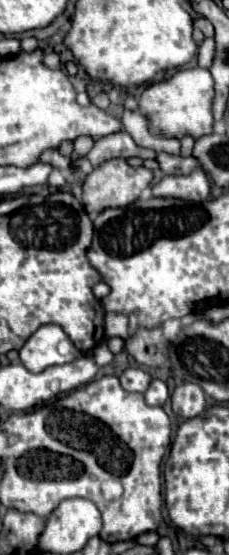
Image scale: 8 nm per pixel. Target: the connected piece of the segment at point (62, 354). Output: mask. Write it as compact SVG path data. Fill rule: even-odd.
M58 324L40 326L20 348L22 364L34 374L46 370L48 366L68 364L78 356L78 348Z

